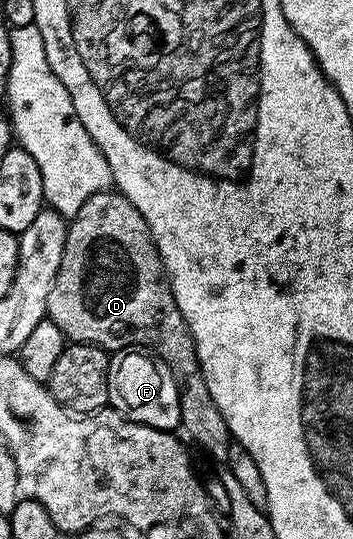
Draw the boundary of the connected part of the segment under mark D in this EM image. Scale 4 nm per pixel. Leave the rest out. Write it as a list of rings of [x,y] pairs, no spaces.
[[[107,189],[96,193],[84,203],[80,213],[76,213],[69,220],[66,229],[64,257],[60,257],[60,273],[56,273],[56,281],[52,281],[52,293],[48,293],[48,309],[46,313],[50,320],[63,331],[67,340],[75,343],[94,343],[97,347],[105,349],[107,353],[117,353],[123,349],[149,349],[153,352],[157,358],[168,365],[168,369],[173,373],[174,380],[178,386],[180,417],[182,418],[181,430],[186,430],[212,458],[218,459],[218,461],[225,461],[232,442],[230,430],[224,421],[224,417],[220,417],[220,409],[216,409],[216,401],[212,397],[212,393],[208,393],[206,379],[202,376],[202,372],[198,370],[198,351],[194,348],[190,330],[187,329],[184,317],[176,305],[176,297],[172,293],[170,283],[166,280],[166,270],[162,268],[162,258],[158,255],[158,250],[154,248],[154,239],[150,235],[146,219],[140,213],[140,209],[136,209],[136,205],[132,205],[132,201],[128,201],[128,197],[124,197],[121,191]]]

